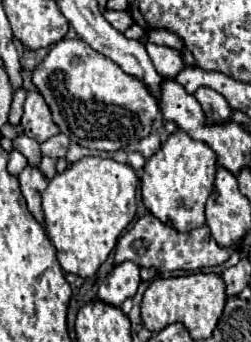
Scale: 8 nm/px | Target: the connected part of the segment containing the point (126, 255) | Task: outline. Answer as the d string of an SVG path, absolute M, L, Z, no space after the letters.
M151 213L139 217L131 229L127 229L115 249L113 263L119 265L123 261L133 261L139 267L151 267L159 273L163 271L195 271L201 267L213 267L221 265L229 259L233 249L223 249L215 243L215 239L209 233L209 227L203 225L199 229L179 233L177 229L163 225L159 219L155 219Z

